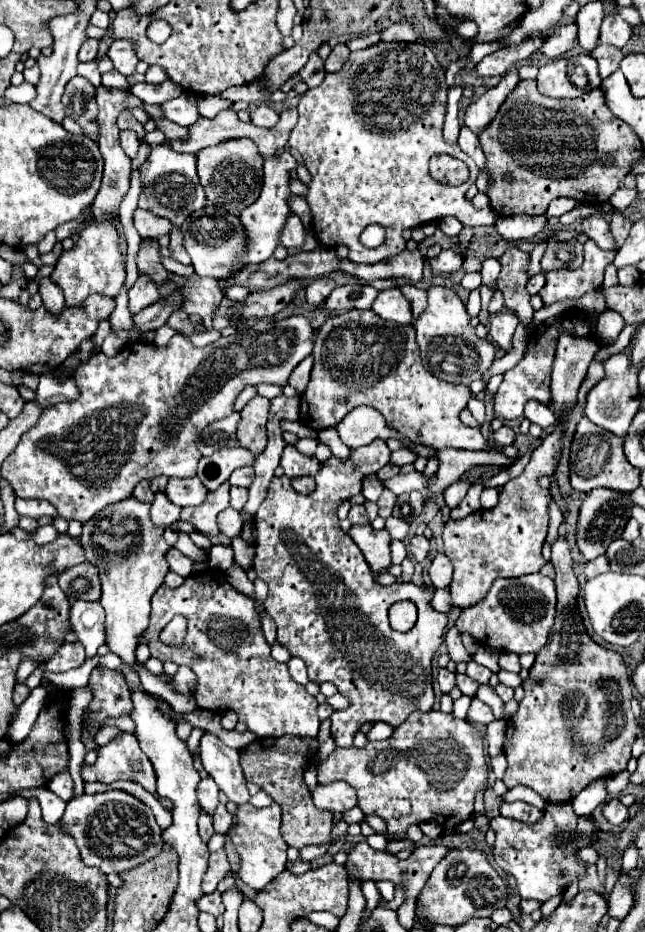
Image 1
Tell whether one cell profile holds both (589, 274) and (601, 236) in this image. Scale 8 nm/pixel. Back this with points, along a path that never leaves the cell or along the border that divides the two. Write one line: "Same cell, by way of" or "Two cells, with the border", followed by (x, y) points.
Two cells, with the border (590, 239), (593, 240), (593, 242), (595, 242), (595, 244), (597, 244), (597, 246), (599, 246), (599, 248), (602, 248), (603, 250), (616, 250)

